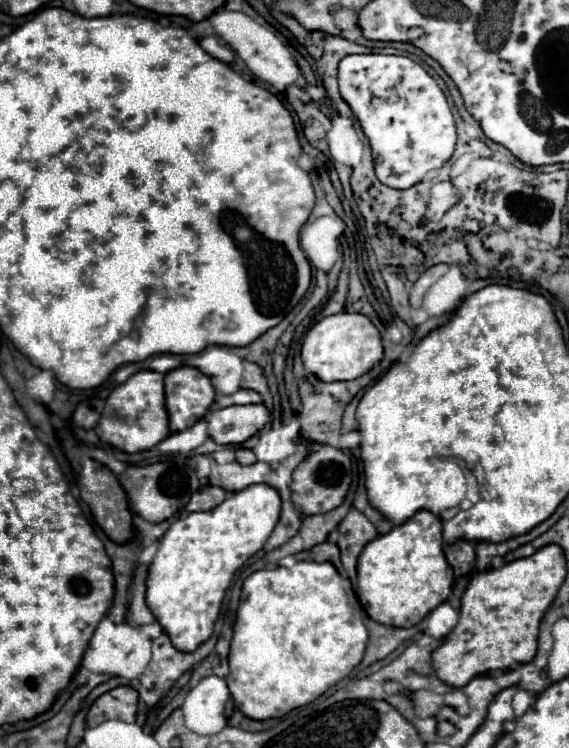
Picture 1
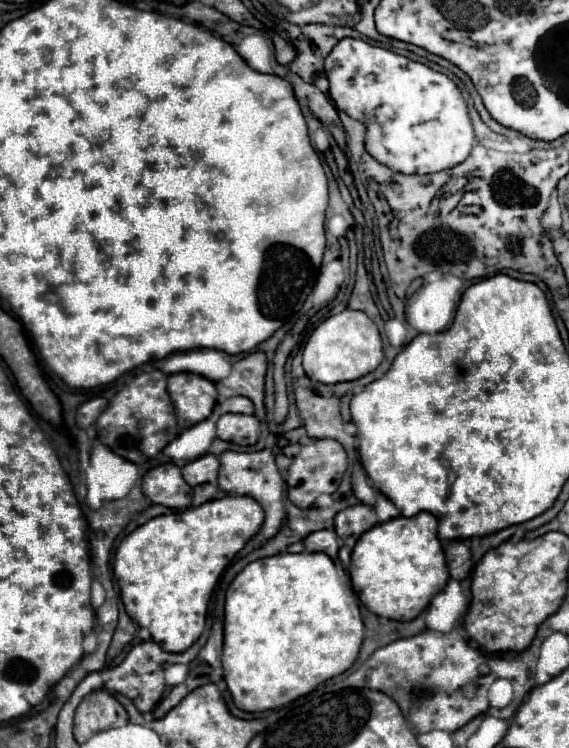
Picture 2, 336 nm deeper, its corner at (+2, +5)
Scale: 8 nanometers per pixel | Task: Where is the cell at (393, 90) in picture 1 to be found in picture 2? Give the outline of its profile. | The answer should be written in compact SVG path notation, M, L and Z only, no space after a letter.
M341 39L325 59L325 75L329 79L329 95L335 107L367 127L367 151L393 171L405 175L429 175L451 169L469 157L475 141L469 109L461 89L447 75L361 39Z

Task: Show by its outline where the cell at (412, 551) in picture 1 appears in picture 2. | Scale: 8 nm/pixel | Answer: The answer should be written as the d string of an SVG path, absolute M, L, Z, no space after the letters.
M419 513L415 517L395 517L391 521L379 523L369 533L361 535L353 553L351 553L351 569L349 569L353 589L361 603L379 617L395 619L395 621L411 621L415 619L437 595L445 589L449 581L449 571L445 563L445 555L441 543L437 539L437 519L431 513Z

